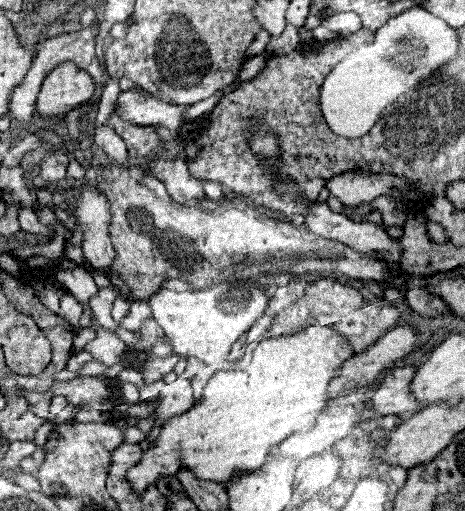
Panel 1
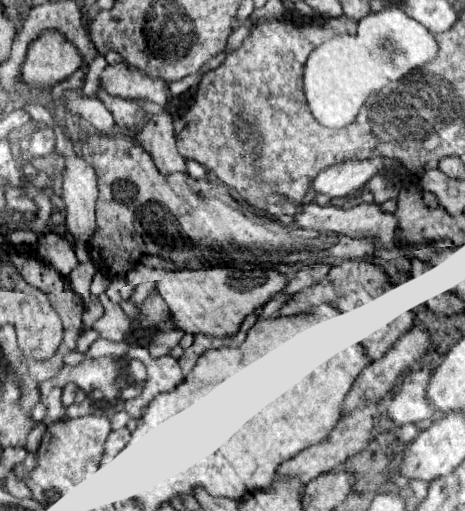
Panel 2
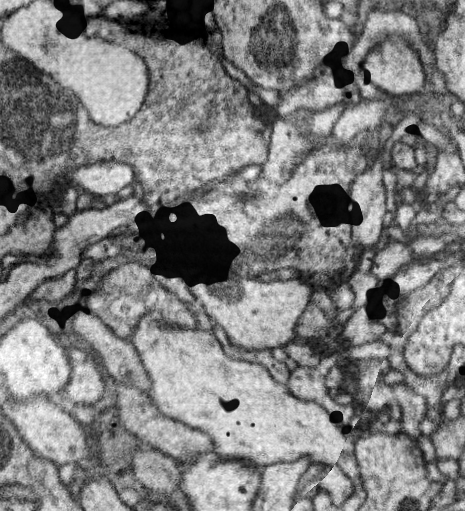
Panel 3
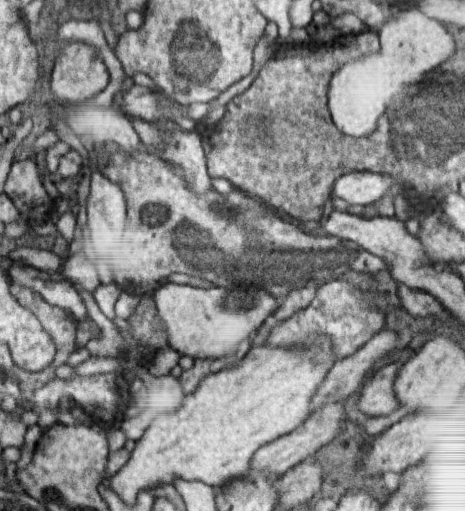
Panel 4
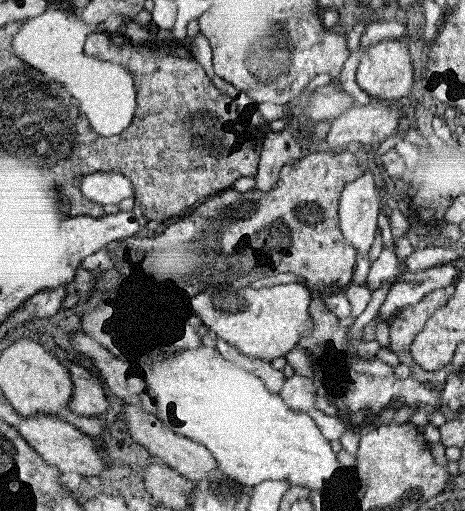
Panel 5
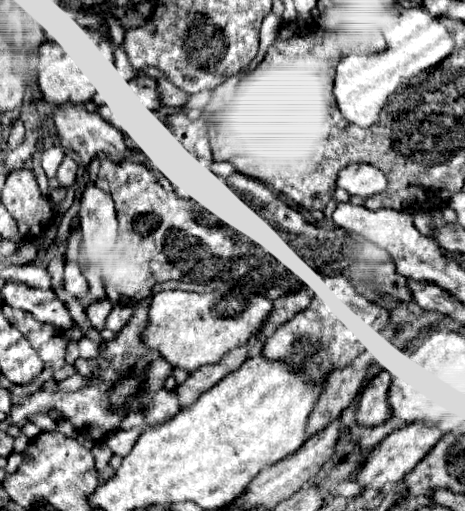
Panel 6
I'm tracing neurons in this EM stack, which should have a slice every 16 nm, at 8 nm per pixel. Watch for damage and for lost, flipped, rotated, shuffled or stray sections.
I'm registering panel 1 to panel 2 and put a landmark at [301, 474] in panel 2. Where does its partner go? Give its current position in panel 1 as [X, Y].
[290, 458]

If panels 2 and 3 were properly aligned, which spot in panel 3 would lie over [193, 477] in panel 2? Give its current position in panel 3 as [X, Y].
[311, 445]

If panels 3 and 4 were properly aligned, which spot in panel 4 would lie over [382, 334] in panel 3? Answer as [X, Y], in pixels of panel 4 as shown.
[90, 350]

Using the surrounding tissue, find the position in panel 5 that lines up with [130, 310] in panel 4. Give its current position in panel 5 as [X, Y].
[334, 310]

